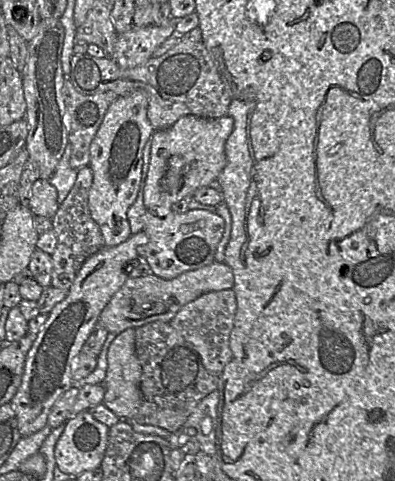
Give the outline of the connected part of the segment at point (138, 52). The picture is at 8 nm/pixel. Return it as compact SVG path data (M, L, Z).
M171 19L161 26L132 26L130 30L117 34L112 58L124 69L144 64L159 45L175 34L175 21Z

